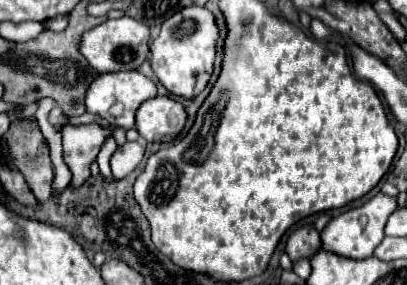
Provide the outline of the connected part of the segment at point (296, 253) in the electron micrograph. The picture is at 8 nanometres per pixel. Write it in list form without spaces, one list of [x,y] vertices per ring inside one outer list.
[[[312,223],[298,227],[286,243],[286,253],[290,255],[292,261],[300,257],[312,257],[320,247],[320,235]]]

